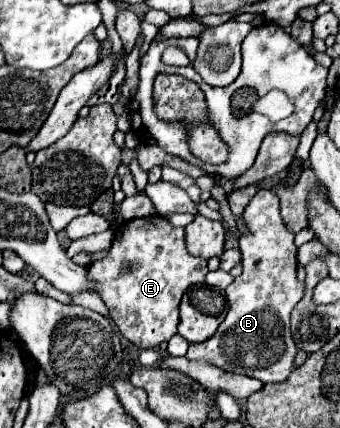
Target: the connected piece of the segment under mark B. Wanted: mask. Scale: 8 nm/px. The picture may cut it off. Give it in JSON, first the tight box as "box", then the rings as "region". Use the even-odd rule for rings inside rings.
{"box":[186,190,304,384],"region":[[[258,190],[242,216],[250,234],[240,238],[244,272],[226,288],[228,314],[212,338],[188,346],[186,358],[206,360],[226,372],[258,378],[264,384],[278,384],[290,376],[298,352],[290,336],[290,312],[302,298],[304,284],[296,280],[294,234],[286,230],[278,196],[270,190]]]}

